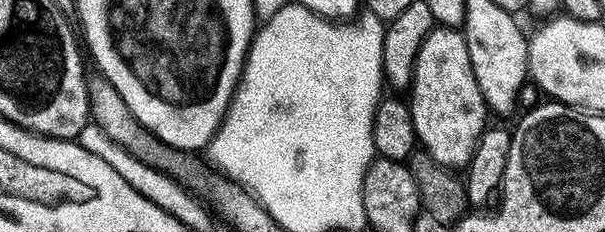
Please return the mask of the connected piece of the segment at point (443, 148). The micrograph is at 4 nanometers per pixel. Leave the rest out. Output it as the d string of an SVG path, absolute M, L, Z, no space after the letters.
M437 26L422 41L410 88L413 128L419 146L434 161L451 169L467 168L480 135L486 130L484 118L490 115L475 81L467 43L459 30Z

